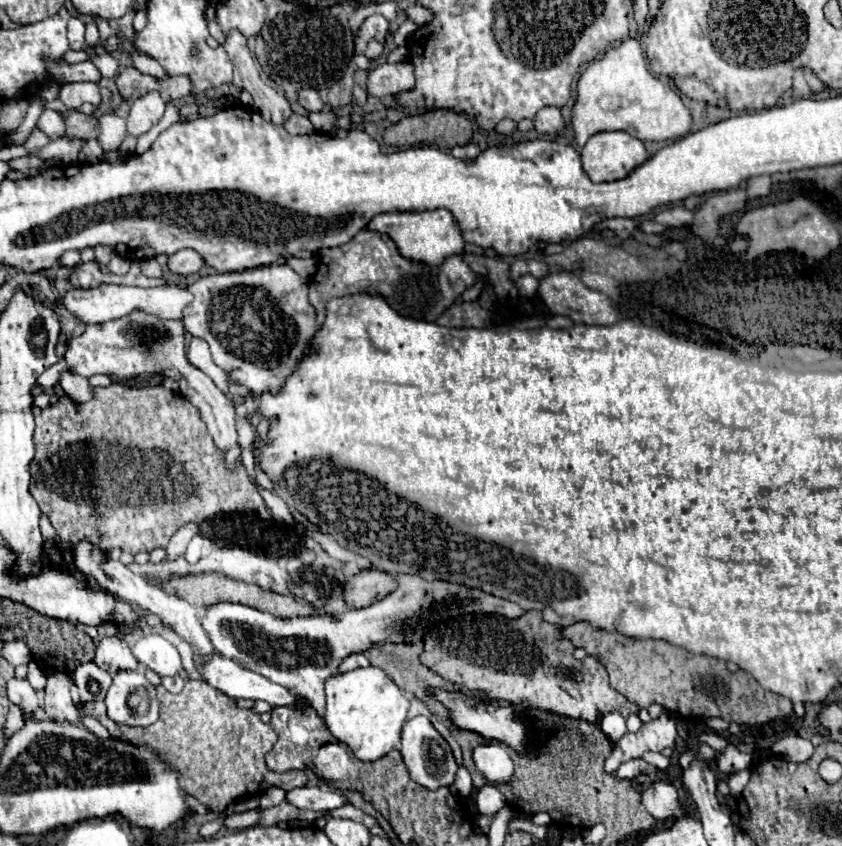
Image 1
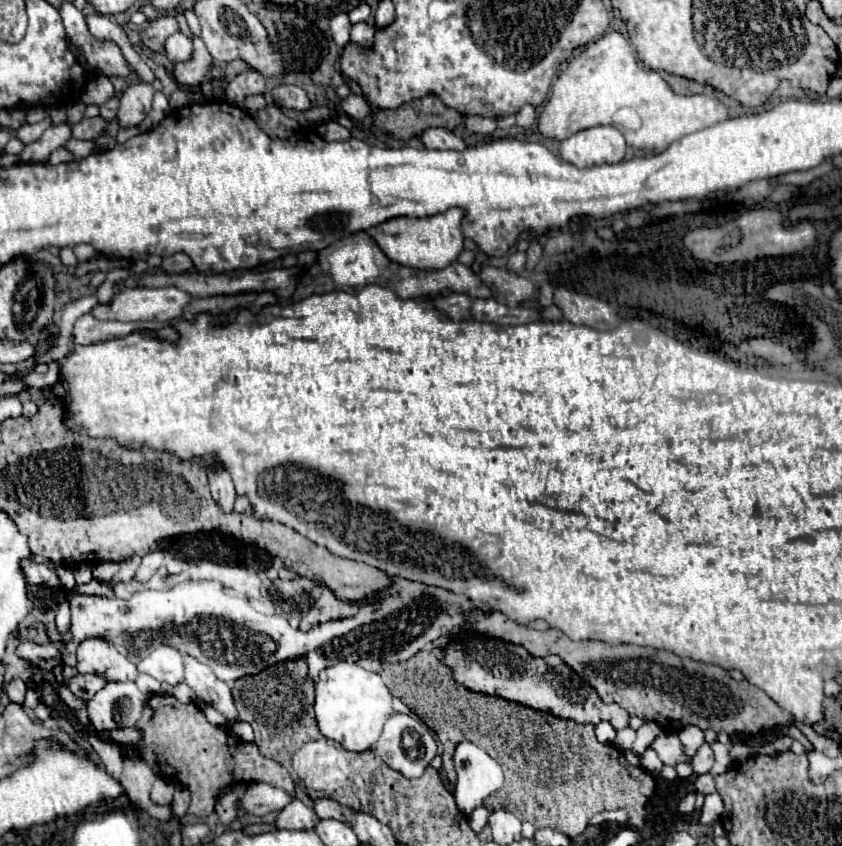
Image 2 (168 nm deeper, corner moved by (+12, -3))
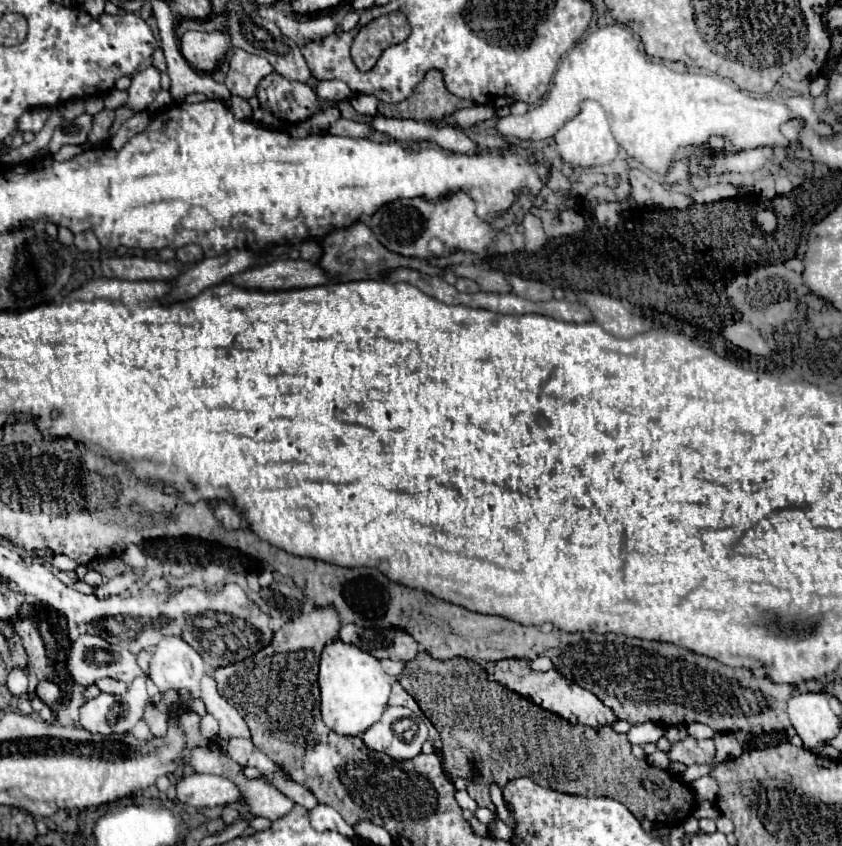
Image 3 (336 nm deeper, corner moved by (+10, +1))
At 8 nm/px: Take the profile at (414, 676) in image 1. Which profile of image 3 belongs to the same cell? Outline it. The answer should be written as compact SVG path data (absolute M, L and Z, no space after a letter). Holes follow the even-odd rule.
M420 650L416 658L404 666L398 682L438 730L444 770L452 780L460 776L470 778L470 758L480 760L482 780L468 784L468 794L482 808L494 810L490 800L492 784L504 788L506 782L522 776L564 794L614 798L632 812L642 812L646 818L662 818L670 808L670 820L678 822L686 818L690 814L688 810L696 804L692 790L678 778L650 766L646 760L636 760L626 734L616 734L610 726L590 728L570 724L502 684L486 680L484 668L476 662L472 664L466 658L436 660L426 650ZM662 790L666 790L668 796L666 804Z

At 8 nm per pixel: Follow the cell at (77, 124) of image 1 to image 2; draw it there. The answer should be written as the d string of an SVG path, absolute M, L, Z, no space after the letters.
M102 116L82 118L76 126L72 126L72 136L80 140L96 140L104 128L106 128L106 120Z

